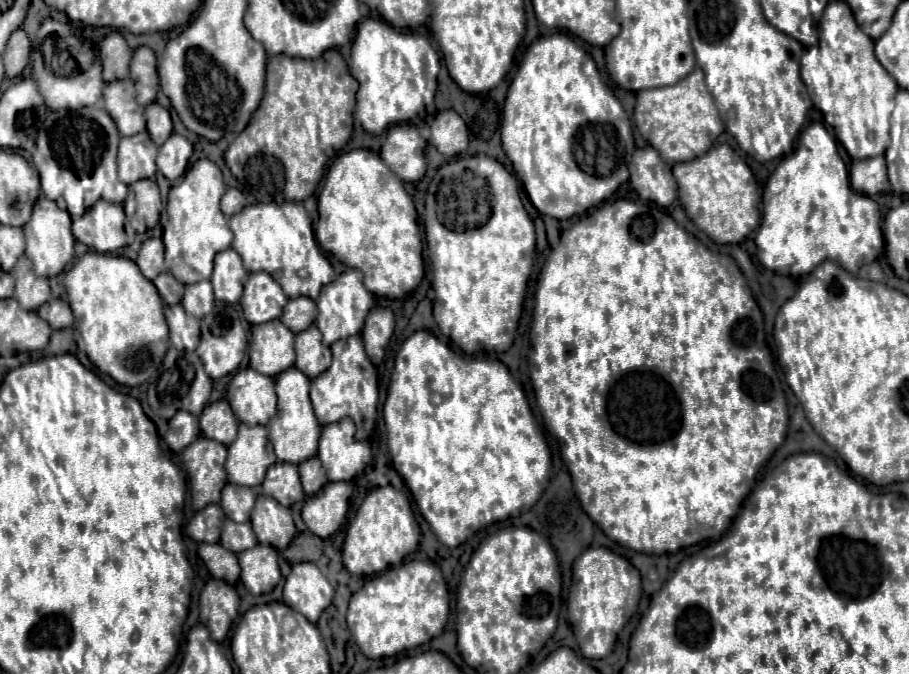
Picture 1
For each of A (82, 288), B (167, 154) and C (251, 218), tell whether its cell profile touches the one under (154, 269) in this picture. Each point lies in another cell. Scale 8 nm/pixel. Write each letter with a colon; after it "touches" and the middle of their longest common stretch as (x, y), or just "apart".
A: touches (141, 272)
B: apart
C: apart

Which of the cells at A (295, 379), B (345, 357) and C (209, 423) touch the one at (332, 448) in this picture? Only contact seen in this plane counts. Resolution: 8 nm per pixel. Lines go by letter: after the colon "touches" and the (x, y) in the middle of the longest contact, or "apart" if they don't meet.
A: touches (318, 441)
B: touches (354, 428)
C: apart

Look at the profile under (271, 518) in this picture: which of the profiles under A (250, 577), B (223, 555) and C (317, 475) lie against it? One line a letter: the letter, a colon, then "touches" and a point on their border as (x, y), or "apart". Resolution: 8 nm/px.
A: touches (270, 545)
B: apart
C: apart

